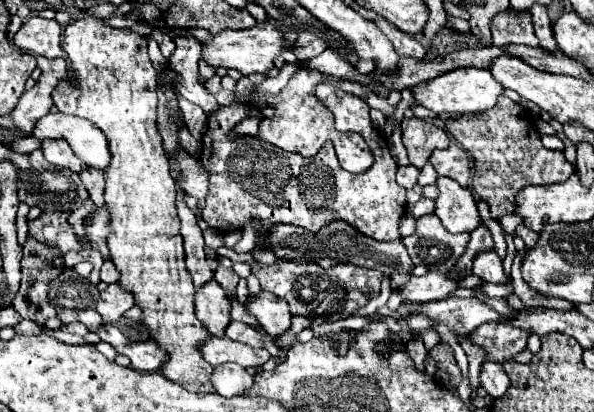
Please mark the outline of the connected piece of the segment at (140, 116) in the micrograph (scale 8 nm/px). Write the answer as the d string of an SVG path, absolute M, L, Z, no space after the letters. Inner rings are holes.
M82 16L80 20L68 24L64 28L64 52L68 54L70 58L70 72L62 82L58 82L58 86L54 88L54 94L52 94L52 100L54 104L58 106L58 110L62 114L72 114L72 116L82 116L90 122L94 122L106 136L108 140L108 146L110 146L110 166L104 170L104 180L106 180L106 188L104 188L104 198L106 198L106 208L110 208L110 240L108 240L108 248L110 248L110 260L114 262L116 270L120 272L120 278L118 278L118 284L122 284L122 288L126 288L132 296L134 296L134 302L136 306L142 310L142 318L138 320L138 326L140 330L146 330L148 332L148 338L154 340L166 354L168 354L168 362L162 364L162 374L170 380L170 382L176 382L180 384L182 388L186 388L188 392L214 392L214 388L210 386L210 370L214 370L214 366L210 366L204 358L202 358L202 352L200 352L200 342L206 342L206 338L210 336L210 332L202 326L202 322L198 322L196 314L194 314L194 284L192 284L192 278L190 278L190 272L186 270L184 266L184 246L182 246L182 236L180 236L180 222L178 222L178 214L176 214L176 184L170 176L170 170L168 170L168 156L164 152L164 146L162 146L162 136L158 134L158 128L156 128L156 104L158 104L158 96L156 96L156 70L152 68L152 62L148 58L148 50L146 50L146 38L140 36L140 34L130 34L126 30L116 30L116 28L110 28L106 26L102 20L98 18L92 18L92 16Z

